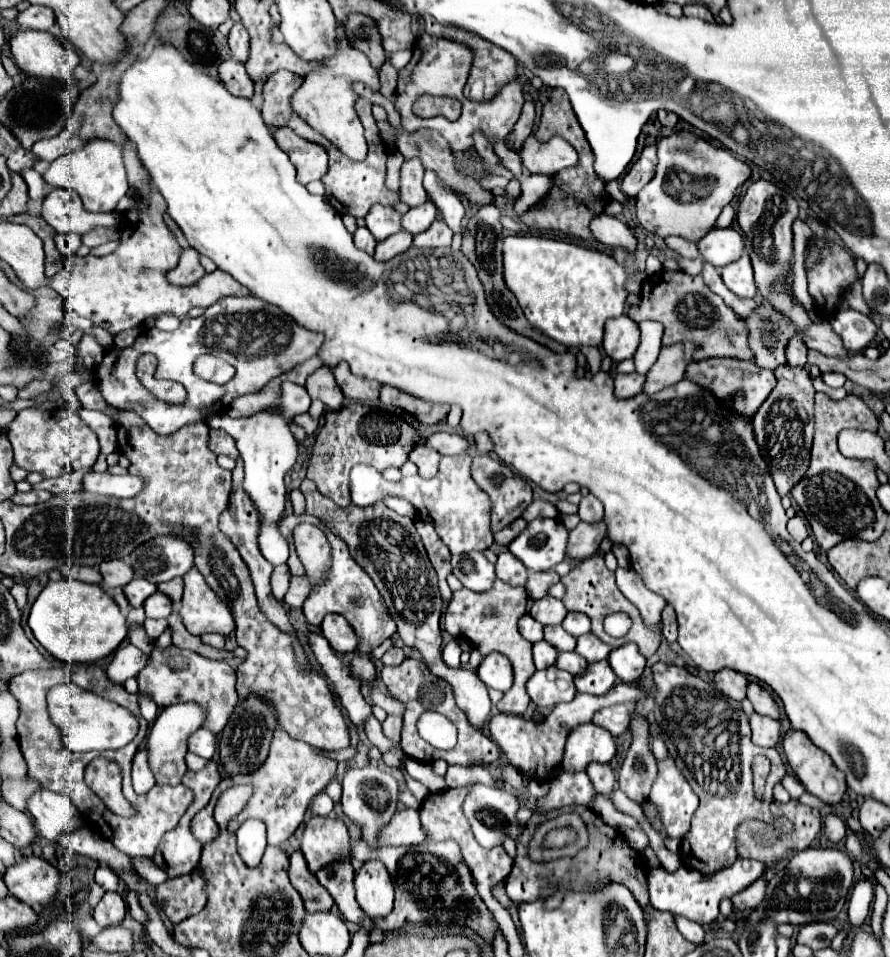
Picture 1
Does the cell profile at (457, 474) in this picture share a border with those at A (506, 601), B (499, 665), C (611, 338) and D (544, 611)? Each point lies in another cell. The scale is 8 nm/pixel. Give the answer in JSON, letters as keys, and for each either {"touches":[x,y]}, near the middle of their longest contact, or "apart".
{"A":"apart","B":"apart","C":"apart","D":"apart"}

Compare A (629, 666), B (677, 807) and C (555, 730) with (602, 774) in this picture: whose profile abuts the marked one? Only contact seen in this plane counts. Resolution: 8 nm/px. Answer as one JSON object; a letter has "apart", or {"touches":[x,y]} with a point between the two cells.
{"A":"apart","B":"apart","C":"apart"}

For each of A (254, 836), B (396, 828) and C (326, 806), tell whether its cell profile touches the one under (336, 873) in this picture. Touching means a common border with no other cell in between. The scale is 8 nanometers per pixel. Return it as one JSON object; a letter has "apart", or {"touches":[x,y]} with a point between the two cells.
{"A":"apart","B":"apart","C":"apart"}

